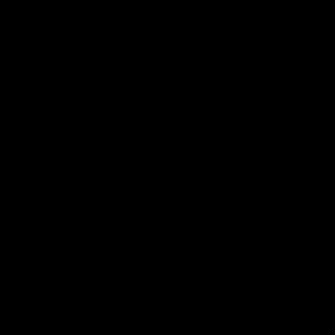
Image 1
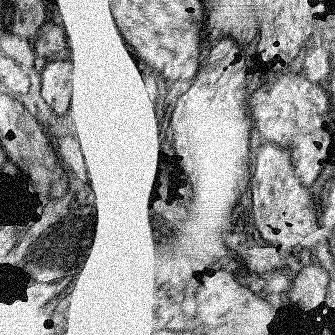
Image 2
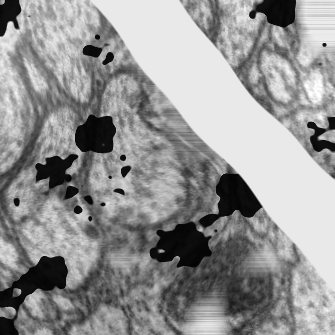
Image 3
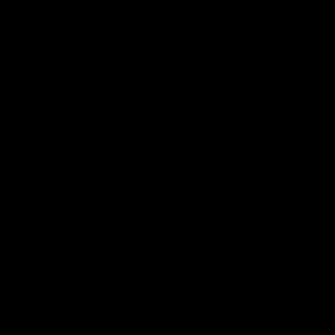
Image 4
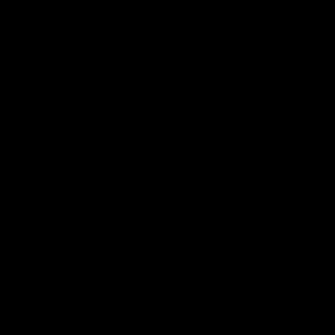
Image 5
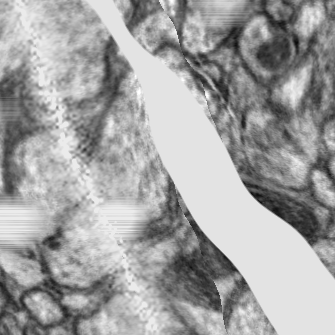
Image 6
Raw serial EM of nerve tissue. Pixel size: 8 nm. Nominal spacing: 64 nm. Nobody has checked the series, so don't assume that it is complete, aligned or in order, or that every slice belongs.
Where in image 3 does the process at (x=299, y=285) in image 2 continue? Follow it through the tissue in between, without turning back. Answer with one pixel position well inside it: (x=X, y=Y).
(x=38, y=303)

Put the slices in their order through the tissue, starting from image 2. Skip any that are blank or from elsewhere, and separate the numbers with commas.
2, 3, 6

